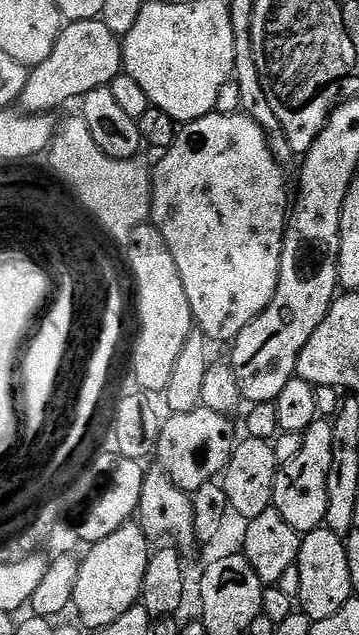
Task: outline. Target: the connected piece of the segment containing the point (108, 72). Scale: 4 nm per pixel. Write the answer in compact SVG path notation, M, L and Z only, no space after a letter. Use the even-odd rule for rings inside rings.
M102 19L72 21L59 30L59 38L53 51L49 51L49 59L28 72L27 82L19 95L17 105L24 113L51 115L56 112L54 109L87 97L89 91L108 88L111 80L122 72L124 67L121 38L113 35L113 31L105 27Z

